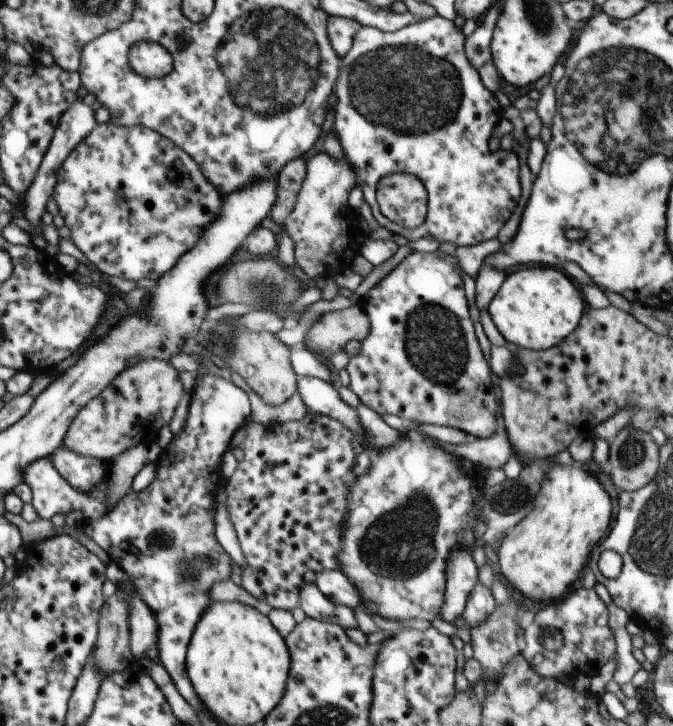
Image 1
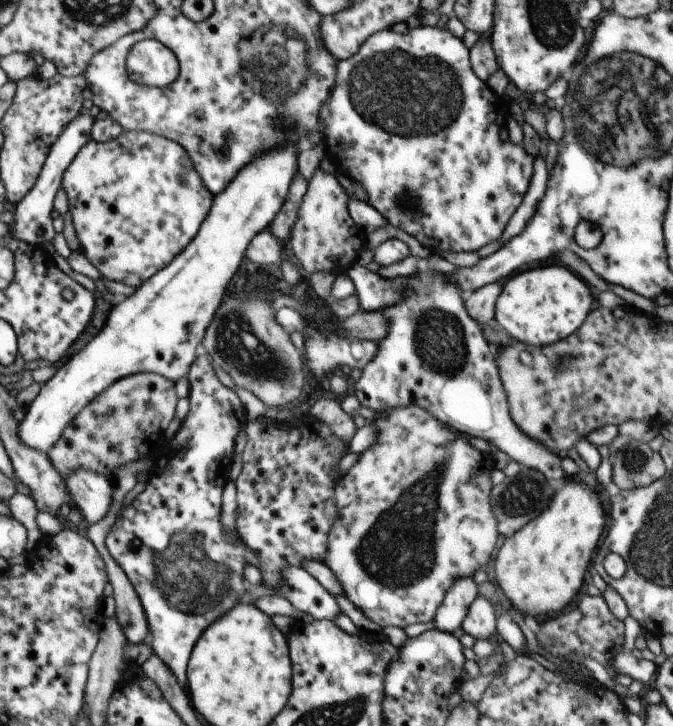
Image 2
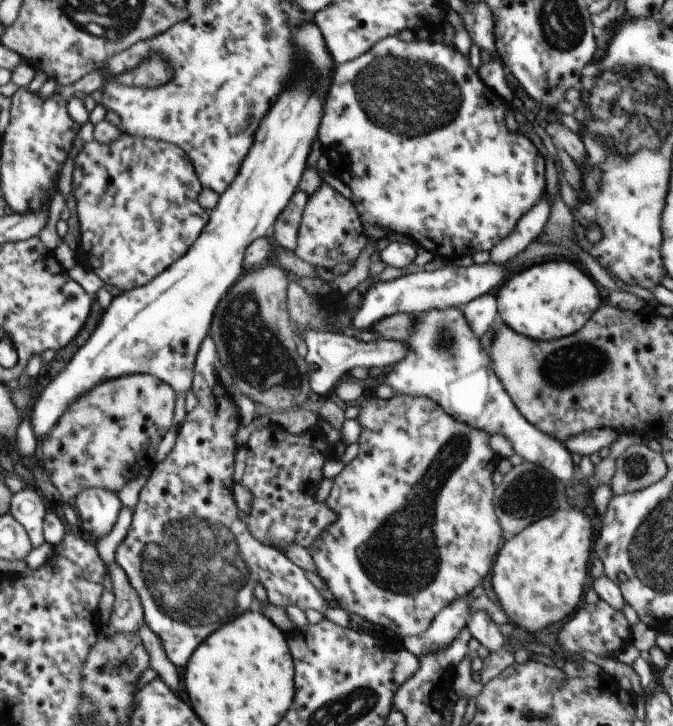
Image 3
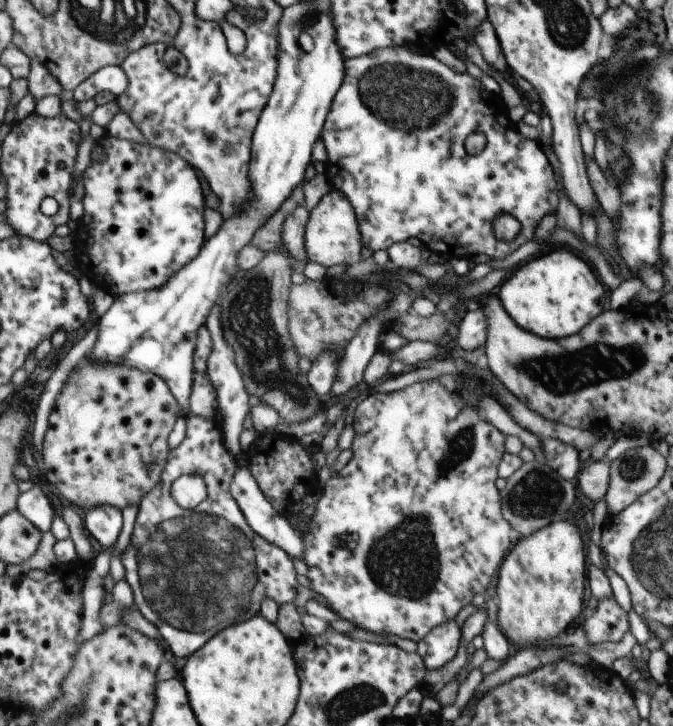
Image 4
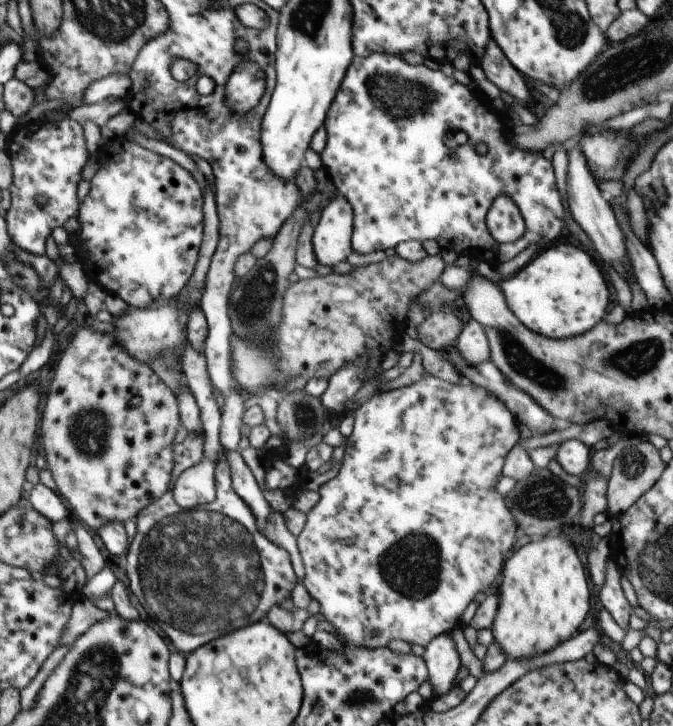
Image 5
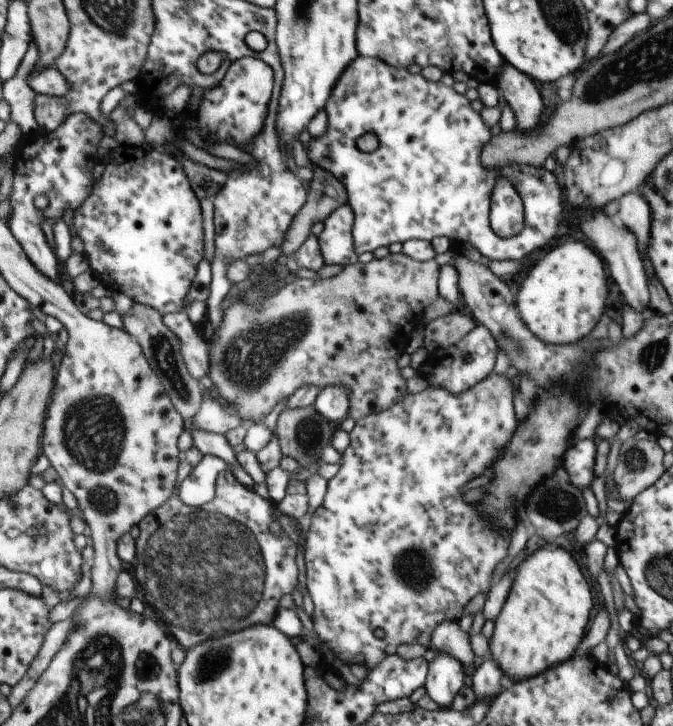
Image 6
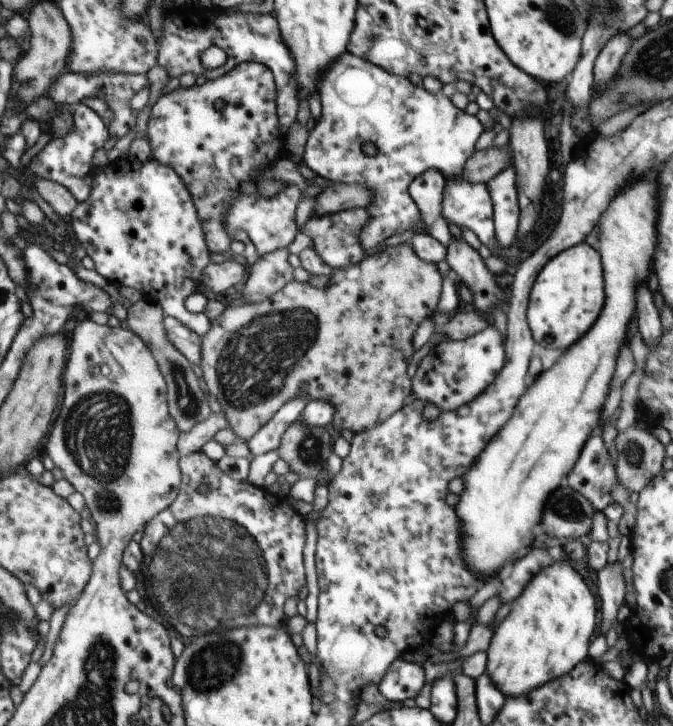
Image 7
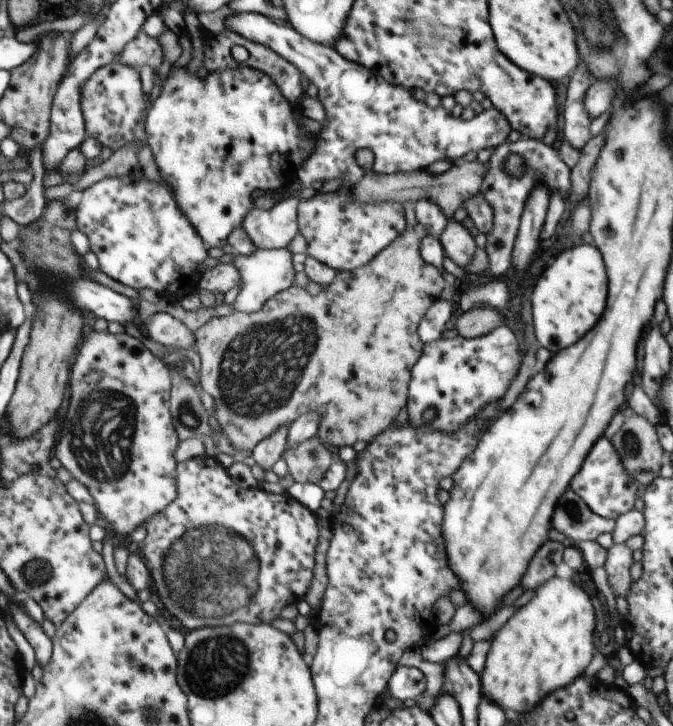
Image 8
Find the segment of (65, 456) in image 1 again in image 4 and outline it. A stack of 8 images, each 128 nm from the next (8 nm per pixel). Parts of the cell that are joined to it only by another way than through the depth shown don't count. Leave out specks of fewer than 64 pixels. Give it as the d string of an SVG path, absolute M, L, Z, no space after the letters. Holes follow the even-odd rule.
M93 506L83 515L86 530L103 548L112 548L122 528L122 511L113 506Z

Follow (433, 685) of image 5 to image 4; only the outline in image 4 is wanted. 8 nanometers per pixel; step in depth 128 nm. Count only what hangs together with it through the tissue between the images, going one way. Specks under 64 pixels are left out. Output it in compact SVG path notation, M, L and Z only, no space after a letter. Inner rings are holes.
M448 620L432 628L420 642L417 653L422 657L428 670L437 670L450 662L460 646L460 626L456 620Z

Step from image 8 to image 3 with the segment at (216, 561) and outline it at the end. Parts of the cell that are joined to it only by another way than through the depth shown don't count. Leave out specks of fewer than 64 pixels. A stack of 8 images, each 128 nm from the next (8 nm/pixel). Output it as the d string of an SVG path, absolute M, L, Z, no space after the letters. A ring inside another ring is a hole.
M207 335L196 356L191 388L198 398L198 406L186 413L172 452L151 471L150 478L139 493L126 538L114 554L115 562L124 570L132 588L138 593L146 624L162 640L166 656L180 671L188 664L194 650L219 626L254 608L253 591L258 584L267 590L268 602L279 607L294 605L303 611L312 608L324 614L333 605L280 549L258 542L250 534L246 522L237 515L238 507L232 489L235 483L234 455L239 448L236 432L241 426L240 414L233 398L216 376L216 349L214 340Z

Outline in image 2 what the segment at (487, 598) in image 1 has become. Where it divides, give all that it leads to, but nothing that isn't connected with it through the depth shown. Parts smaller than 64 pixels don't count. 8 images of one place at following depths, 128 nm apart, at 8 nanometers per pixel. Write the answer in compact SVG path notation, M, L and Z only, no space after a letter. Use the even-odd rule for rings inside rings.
M477 596L462 621L460 632L474 636L476 640L488 640L497 633L496 608L489 600Z

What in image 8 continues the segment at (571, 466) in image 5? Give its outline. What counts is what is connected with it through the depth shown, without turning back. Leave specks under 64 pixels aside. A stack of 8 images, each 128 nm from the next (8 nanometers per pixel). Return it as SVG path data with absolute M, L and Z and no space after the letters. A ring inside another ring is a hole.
M600 438L592 450L586 456L586 460L582 463L580 472L572 478L569 488L572 489L586 504L592 512L598 516L616 520L623 514L634 510L634 502L636 500L639 483L632 480L626 472L626 468L622 466L622 460L618 456L618 452L614 448L610 438Z

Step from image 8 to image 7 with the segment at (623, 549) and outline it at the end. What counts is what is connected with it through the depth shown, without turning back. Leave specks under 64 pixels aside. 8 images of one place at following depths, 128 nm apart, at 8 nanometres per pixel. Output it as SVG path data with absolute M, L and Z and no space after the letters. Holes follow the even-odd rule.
M622 561L606 564L602 570L597 571L597 576L600 602L602 602L602 606L600 606L600 610L602 611L602 626L598 633L606 633L609 628L612 628L617 623L616 615L618 614L618 608L625 603L627 581L624 578Z

